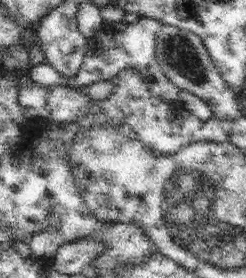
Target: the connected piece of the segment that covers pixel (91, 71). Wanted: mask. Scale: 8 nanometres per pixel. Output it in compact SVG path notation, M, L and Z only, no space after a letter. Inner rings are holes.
M139 16L138 22L134 21L133 23L127 23L125 20L117 23L105 21L87 39L83 63L78 74L68 78L46 62L28 67L26 73L32 80L44 86L58 85L81 88L100 80L111 80L118 76L118 72L131 68L147 82L152 95L165 100L166 103L172 103L174 100L179 100L182 90L162 73L162 67L158 65L158 59L156 59L156 53L154 52L156 38L158 38L158 32L163 25L158 19L146 16Z

